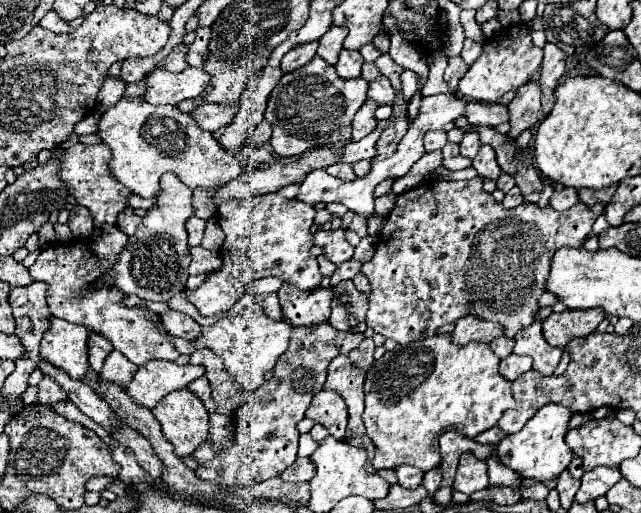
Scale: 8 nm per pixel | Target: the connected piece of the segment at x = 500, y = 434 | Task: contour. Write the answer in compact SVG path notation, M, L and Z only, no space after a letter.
M492 427L492 429L484 431L484 433L480 433L480 435L476 437L476 441L482 443L482 445L498 445L498 443L504 439L504 435L506 435L506 433L504 433L500 427Z

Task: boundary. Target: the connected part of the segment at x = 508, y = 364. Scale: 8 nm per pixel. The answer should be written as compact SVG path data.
M510 355L506 359L500 361L500 375L506 377L508 381L514 381L518 379L524 371L528 371L532 367L532 359L528 357L520 357L520 355Z

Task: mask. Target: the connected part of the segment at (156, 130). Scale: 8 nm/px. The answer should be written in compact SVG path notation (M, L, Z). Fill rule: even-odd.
M120 99L104 111L98 135L112 149L112 175L144 199L156 199L160 193L160 177L168 171L176 173L188 187L220 187L240 175L238 159L226 153L212 133L196 127L188 113L180 113L174 105L150 105L138 99Z

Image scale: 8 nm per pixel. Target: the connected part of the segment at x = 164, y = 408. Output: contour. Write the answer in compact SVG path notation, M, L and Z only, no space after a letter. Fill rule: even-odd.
M188 389L166 395L152 409L152 415L160 421L164 437L170 439L178 457L194 453L194 449L208 439L208 411Z

